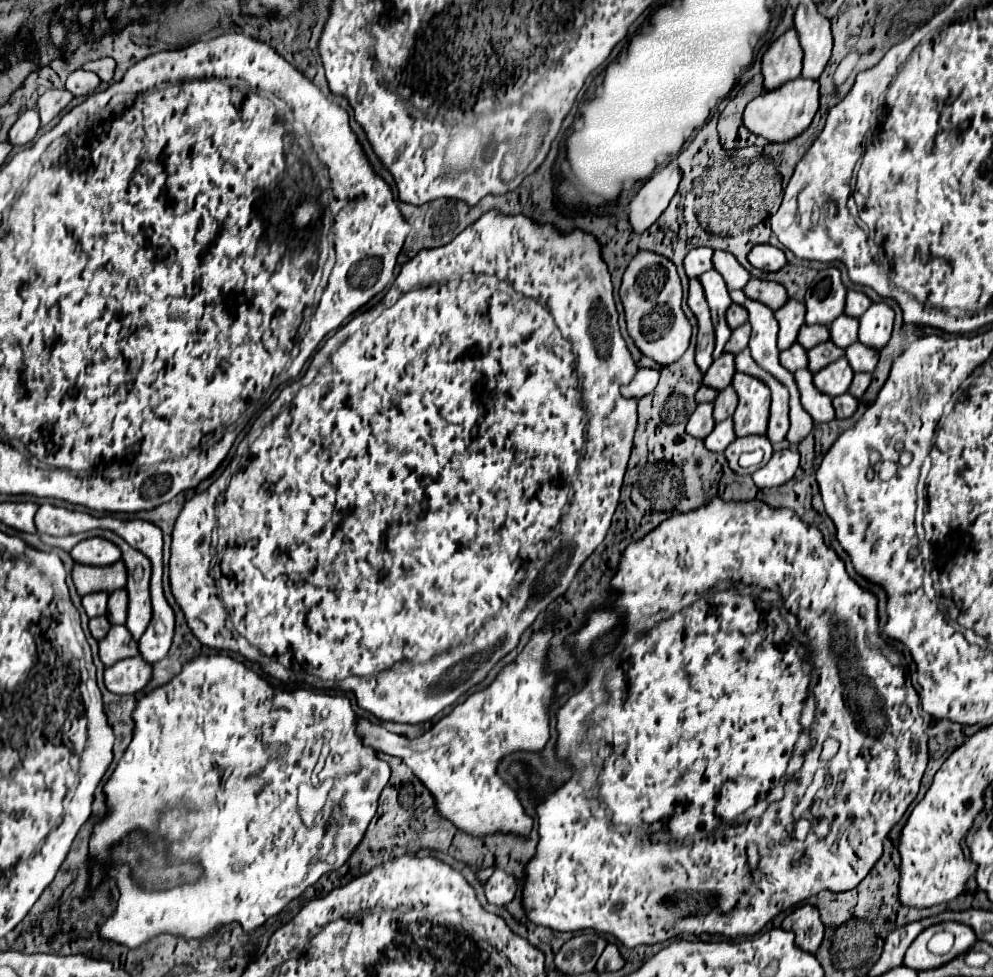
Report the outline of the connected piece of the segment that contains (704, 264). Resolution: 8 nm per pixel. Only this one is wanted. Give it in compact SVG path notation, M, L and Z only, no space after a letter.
M697 247L697 249L689 251L689 255L683 261L687 277L693 279L693 277L699 277L701 273L713 269L711 257L713 257L713 249L709 249L709 247Z

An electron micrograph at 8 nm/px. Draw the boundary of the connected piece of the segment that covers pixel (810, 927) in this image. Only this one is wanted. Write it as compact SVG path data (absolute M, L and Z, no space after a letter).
M813 905L797 907L789 917L785 917L785 931L795 933L795 945L807 953L815 953L823 941L823 923L819 919L819 911Z

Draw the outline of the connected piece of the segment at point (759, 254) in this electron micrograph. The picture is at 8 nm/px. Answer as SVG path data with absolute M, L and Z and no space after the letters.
M769 243L765 245L757 245L749 251L747 255L749 263L757 269L763 269L763 271L779 271L781 267L785 267L787 259L785 259L785 253Z

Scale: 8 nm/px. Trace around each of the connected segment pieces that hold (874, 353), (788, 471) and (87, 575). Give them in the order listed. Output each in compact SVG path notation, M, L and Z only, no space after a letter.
M853 343L845 349L845 357L851 365L853 371L867 371L873 373L877 367L877 359L879 359L879 351L873 347L867 347L863 343Z
M793 449L775 451L771 461L753 473L757 487L777 487L787 483L799 469L799 453Z
M117 561L107 567L91 567L91 565L75 563L71 577L81 597L95 591L113 593L115 589L123 589L127 583L127 571L123 561Z

